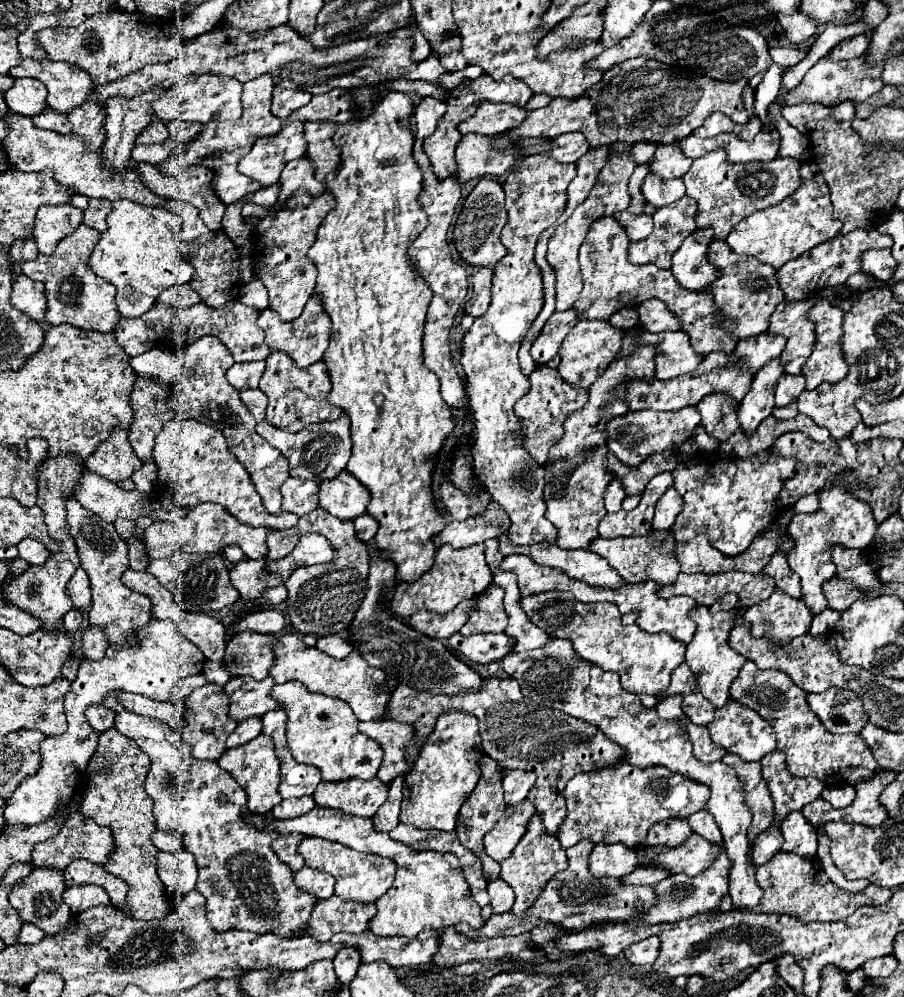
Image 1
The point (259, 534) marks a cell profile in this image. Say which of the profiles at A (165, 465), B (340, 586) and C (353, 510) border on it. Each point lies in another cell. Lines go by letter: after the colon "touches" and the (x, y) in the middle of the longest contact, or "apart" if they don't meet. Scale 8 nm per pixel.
A: touches (230, 513)
B: touches (266, 543)
C: apart

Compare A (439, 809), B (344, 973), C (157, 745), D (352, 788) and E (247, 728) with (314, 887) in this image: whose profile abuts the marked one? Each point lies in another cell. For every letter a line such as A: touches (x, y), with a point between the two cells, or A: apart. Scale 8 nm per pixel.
A: apart
B: apart
C: touches (300, 888)
D: apart
E: apart

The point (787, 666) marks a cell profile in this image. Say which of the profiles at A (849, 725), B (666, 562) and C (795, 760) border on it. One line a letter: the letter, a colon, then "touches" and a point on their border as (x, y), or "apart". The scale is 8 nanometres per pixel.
A: touches (837, 686)
B: apart
C: touches (779, 670)

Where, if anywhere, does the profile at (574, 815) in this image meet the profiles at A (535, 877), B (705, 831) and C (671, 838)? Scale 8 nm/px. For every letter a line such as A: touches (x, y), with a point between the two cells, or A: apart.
A: touches (559, 842)
B: touches (695, 812)
C: touches (661, 820)

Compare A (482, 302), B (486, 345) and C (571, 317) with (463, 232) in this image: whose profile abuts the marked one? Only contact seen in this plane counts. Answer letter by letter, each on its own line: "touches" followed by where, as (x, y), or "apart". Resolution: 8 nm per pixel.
A: touches (483, 265)
B: touches (503, 227)
C: apart

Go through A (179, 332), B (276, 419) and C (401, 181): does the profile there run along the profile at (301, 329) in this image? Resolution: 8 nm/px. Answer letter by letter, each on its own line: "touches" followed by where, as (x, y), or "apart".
A: touches (263, 332)
B: touches (310, 365)
C: touches (328, 319)

